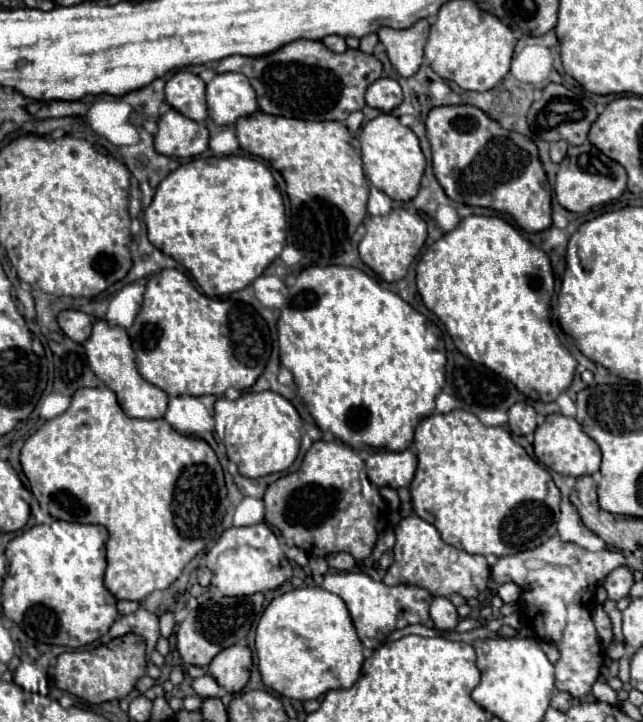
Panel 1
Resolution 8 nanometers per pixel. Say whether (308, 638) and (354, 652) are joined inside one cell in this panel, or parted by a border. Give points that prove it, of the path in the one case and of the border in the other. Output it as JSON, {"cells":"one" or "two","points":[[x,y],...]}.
{"cells":"one","points":[[347,639]]}

